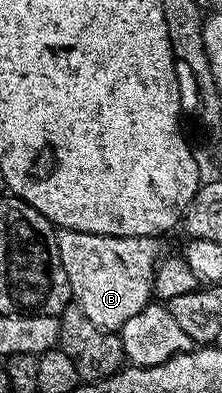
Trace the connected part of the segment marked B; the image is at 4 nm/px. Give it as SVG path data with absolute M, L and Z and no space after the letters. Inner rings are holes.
M71 228L58 233L57 250L61 254L61 266L65 266L65 278L69 278L74 303L79 305L93 326L118 333L133 314L141 314L145 305L152 303L154 274L161 259L159 242L159 236L98 236L92 232L74 232Z

